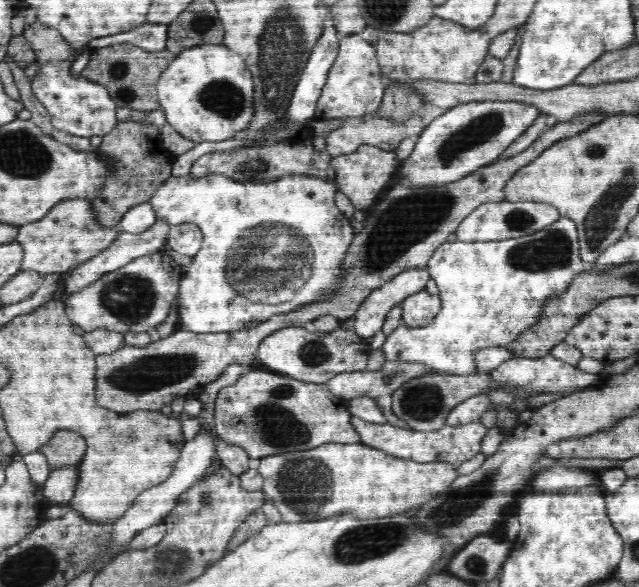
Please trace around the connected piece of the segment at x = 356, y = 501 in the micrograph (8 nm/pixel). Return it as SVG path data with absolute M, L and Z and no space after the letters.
M331 442L259 461L258 471L264 480L261 490L279 510L282 522L292 524L336 516L375 520L411 513L451 486L460 476L450 464L403 460L362 442Z

